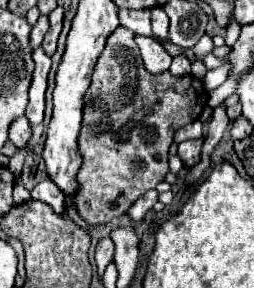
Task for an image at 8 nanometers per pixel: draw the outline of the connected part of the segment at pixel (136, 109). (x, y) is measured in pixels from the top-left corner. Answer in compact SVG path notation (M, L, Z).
M117 27L105 45L105 51L101 53L93 77L91 87L85 93L85 109L83 109L83 127L79 135L79 151L83 155L83 165L77 173L77 193L75 193L75 205L83 219L87 219L91 225L109 223L115 217L121 217L143 193L149 189L155 189L157 183L161 183L169 171L169 147L173 143L173 133L195 121L203 107L207 105L207 91L203 83L191 75L175 77L169 71L151 75L141 61L137 43L133 39L135 35L125 29Z

